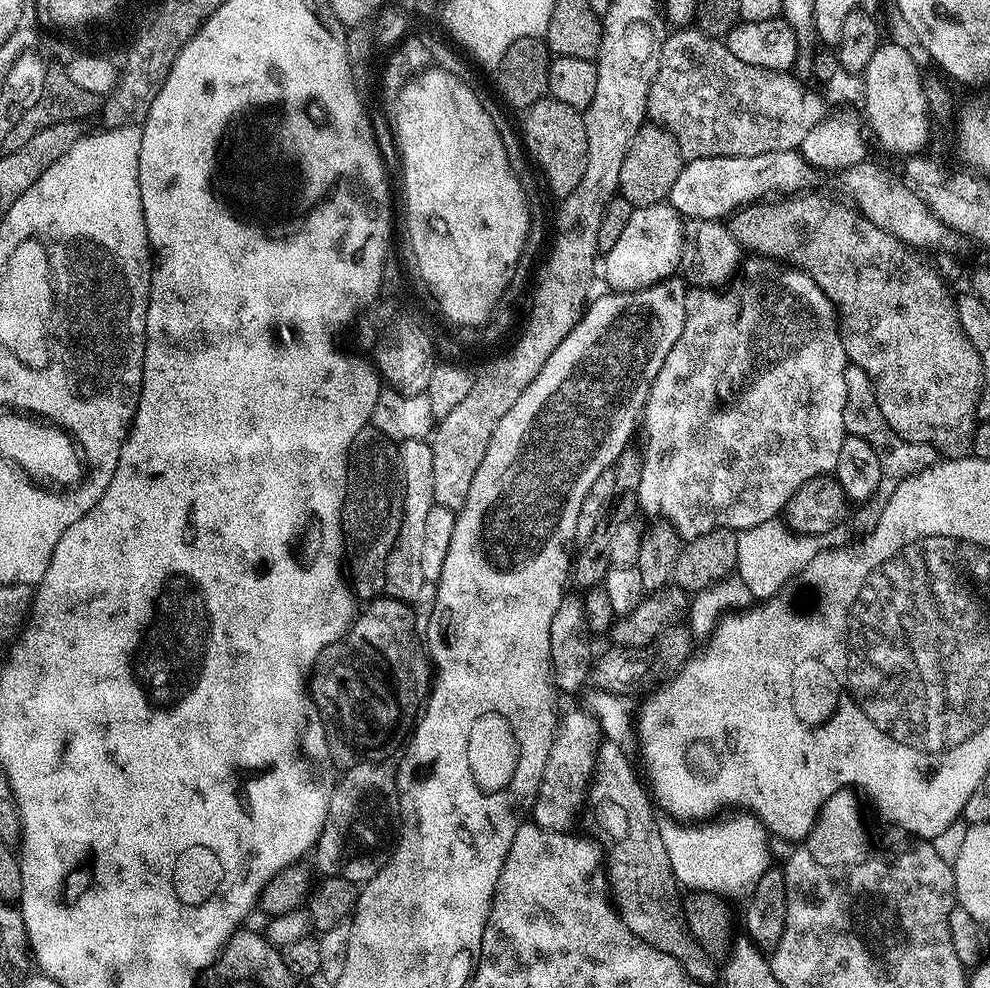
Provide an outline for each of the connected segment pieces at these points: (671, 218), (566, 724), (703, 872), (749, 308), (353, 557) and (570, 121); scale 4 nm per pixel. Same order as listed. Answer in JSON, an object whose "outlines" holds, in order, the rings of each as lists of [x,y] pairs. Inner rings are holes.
{"outlines":[[[[667,202],[633,208],[630,222],[618,237],[618,243],[602,256],[602,272],[607,287],[613,292],[637,292],[655,284],[665,283],[678,272],[683,258],[685,221]]],[[[587,710],[568,712],[559,717],[558,727],[552,738],[550,754],[542,774],[542,782],[536,791],[535,801],[530,809],[531,819],[540,828],[551,832],[571,829],[572,819],[580,808],[580,799],[585,799],[586,787],[591,779],[596,750],[602,739],[599,722]]],[[[736,814],[725,823],[682,825],[672,818],[660,820],[659,833],[669,855],[677,883],[687,891],[717,893],[725,899],[747,899],[766,870],[772,866],[767,840],[770,834],[751,814]]],[[[752,258],[742,272],[748,277],[745,280],[737,279],[723,291],[692,286],[688,288],[689,292],[683,293],[682,334],[678,342],[674,342],[670,354],[666,354],[666,362],[662,362],[662,370],[658,370],[650,386],[648,401],[645,402],[642,413],[642,432],[644,428],[648,442],[642,446],[644,462],[636,495],[639,502],[657,508],[661,517],[671,521],[685,541],[693,540],[714,528],[743,530],[777,519],[787,509],[792,495],[806,482],[810,482],[810,478],[834,473],[846,435],[842,414],[846,410],[846,370],[850,361],[842,346],[836,309],[828,301],[826,294],[822,294],[814,278],[810,278],[799,268],[785,266],[767,258]]],[[[373,426],[358,430],[354,442],[348,451],[351,461],[348,469],[348,489],[344,495],[344,505],[340,511],[340,529],[344,531],[346,542],[346,576],[350,587],[359,600],[371,602],[384,592],[386,582],[386,558],[400,533],[402,506],[404,505],[404,482],[400,478],[400,461],[398,459],[397,441],[389,439],[382,430]]],[[[545,98],[534,102],[523,116],[522,143],[535,167],[544,171],[547,191],[557,198],[568,196],[582,182],[582,174],[586,174],[586,126],[582,113],[574,106],[566,106],[566,102]]]]}

